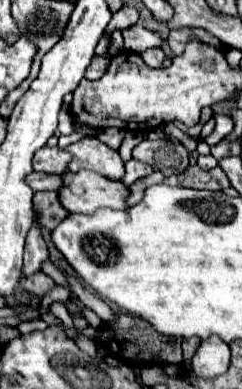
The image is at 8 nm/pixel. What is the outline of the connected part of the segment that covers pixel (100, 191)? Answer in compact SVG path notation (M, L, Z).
M66 171L62 175L62 187L58 189L58 199L70 213L94 213L100 207L126 209L126 195L128 189L122 181L104 179L92 171Z

